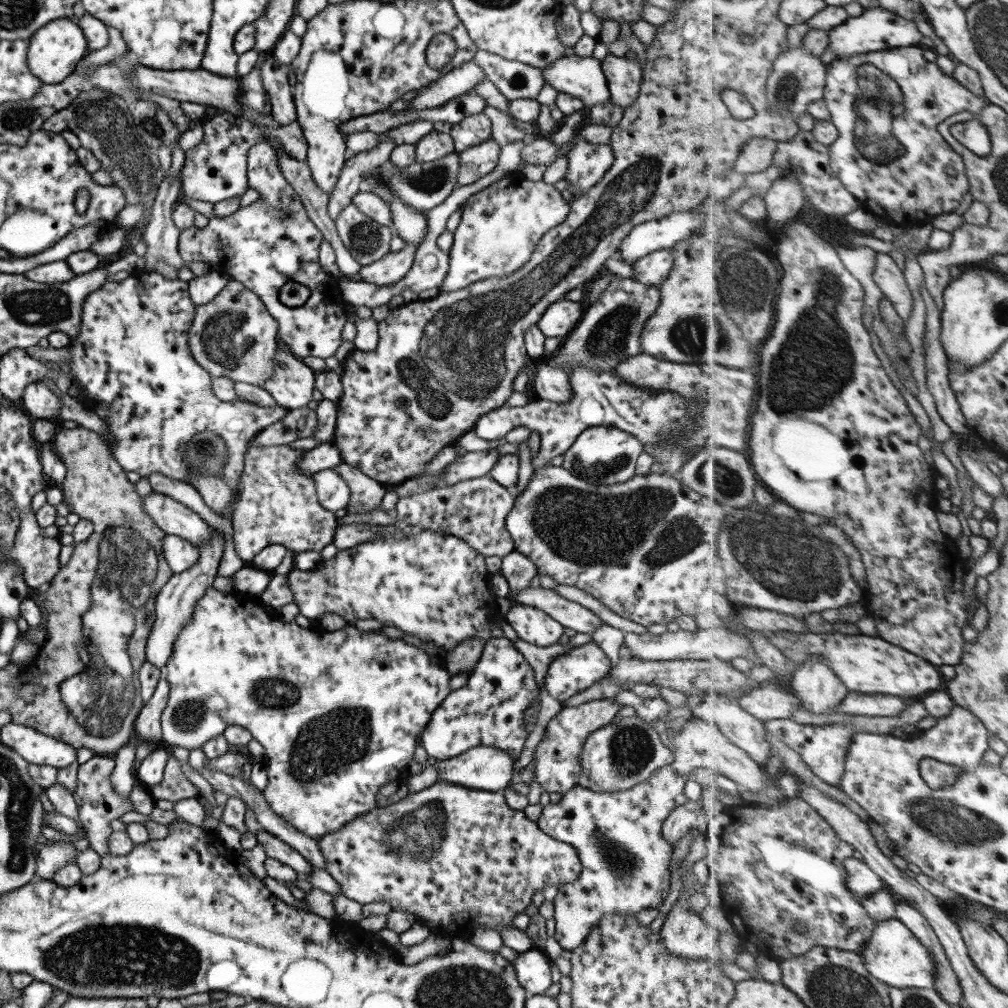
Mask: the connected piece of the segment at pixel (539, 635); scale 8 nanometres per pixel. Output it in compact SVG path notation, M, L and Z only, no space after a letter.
M512 604L506 614L505 622L514 630L516 636L539 647L558 643L564 627L542 612L538 607L525 604Z

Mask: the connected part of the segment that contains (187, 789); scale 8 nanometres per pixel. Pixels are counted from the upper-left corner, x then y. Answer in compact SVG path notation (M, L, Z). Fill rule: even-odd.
M169 749L168 762L166 763L163 779L156 785L149 787L149 792L155 800L179 800L200 797L196 786L182 773L180 761L174 757Z

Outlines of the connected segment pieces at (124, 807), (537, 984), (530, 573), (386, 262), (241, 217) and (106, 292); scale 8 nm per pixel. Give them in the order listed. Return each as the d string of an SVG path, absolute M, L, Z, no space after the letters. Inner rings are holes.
M95 754L94 758L79 765L77 783L73 790L73 797L78 805L79 820L86 830L90 848L101 857L109 853L109 838L111 836L110 821L119 818L126 812L132 812L134 807L129 799L123 798L117 792L110 780L115 762L110 757Z
M538 948L517 953L512 961L517 979L528 996L544 995L553 990L552 975L550 974L551 959L548 953Z
M519 551L510 552L502 557L500 573L510 585L510 592L506 597L508 601L522 590L529 588L532 579L538 575L536 566Z
M407 244L398 252L390 251L384 258L363 266L359 275L362 281L380 286L393 285L411 269L418 246Z
M256 143L248 151L247 177L249 187L258 191L259 199L246 208L240 208L234 215L212 218L204 229L199 230L193 225L182 230L178 239L178 252L186 263L206 262L210 266L226 264L230 278L241 282L260 297L278 323L279 337L296 358L332 357L343 342L342 329L347 314L342 314L342 310L324 310L326 304L334 300L330 300L330 276L322 270L319 261L323 234L310 220L300 197L284 178L276 151L268 143ZM281 238L293 240L300 249L299 267L293 276L280 274L271 262L272 247ZM292 280L304 284L310 290L307 301L299 307L288 307L278 299L280 288Z
M149 272L148 276L140 278L130 276L120 282L110 278L104 286L92 291L84 301L79 335L68 346L71 354L68 363L57 365L40 362L53 371L72 375L80 384L83 396L78 401L89 406L108 424L114 441L107 441L104 436L101 439L109 446L113 457L126 472L138 472L142 477L160 472L164 476L191 484L191 476L199 468L189 464L185 457L186 445L196 433L208 431L218 433L224 439L227 462L221 473L234 491L239 488L244 455L253 438L284 418L290 410L280 405L266 407L240 399L234 403L224 402L214 394L211 374L196 363L188 346L187 336L195 317L196 306L189 295L188 281L164 278L164 275L156 272Z

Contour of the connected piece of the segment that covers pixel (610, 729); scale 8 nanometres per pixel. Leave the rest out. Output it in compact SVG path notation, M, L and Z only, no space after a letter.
M638 715L616 718L608 725L591 732L580 753L582 772L579 786L596 792L620 792L648 780L656 770L674 762L668 749L649 724Z

